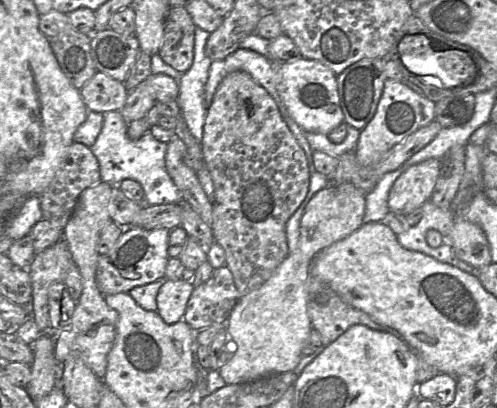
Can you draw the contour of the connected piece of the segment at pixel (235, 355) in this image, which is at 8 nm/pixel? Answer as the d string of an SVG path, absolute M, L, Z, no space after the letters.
M351 183L331 184L312 197L300 222L297 248L259 288L239 298L228 318L229 356L219 370L227 385L292 372L297 367L302 358L302 348L313 329L307 309L312 262L321 250L346 238L363 225L365 200L366 193Z

